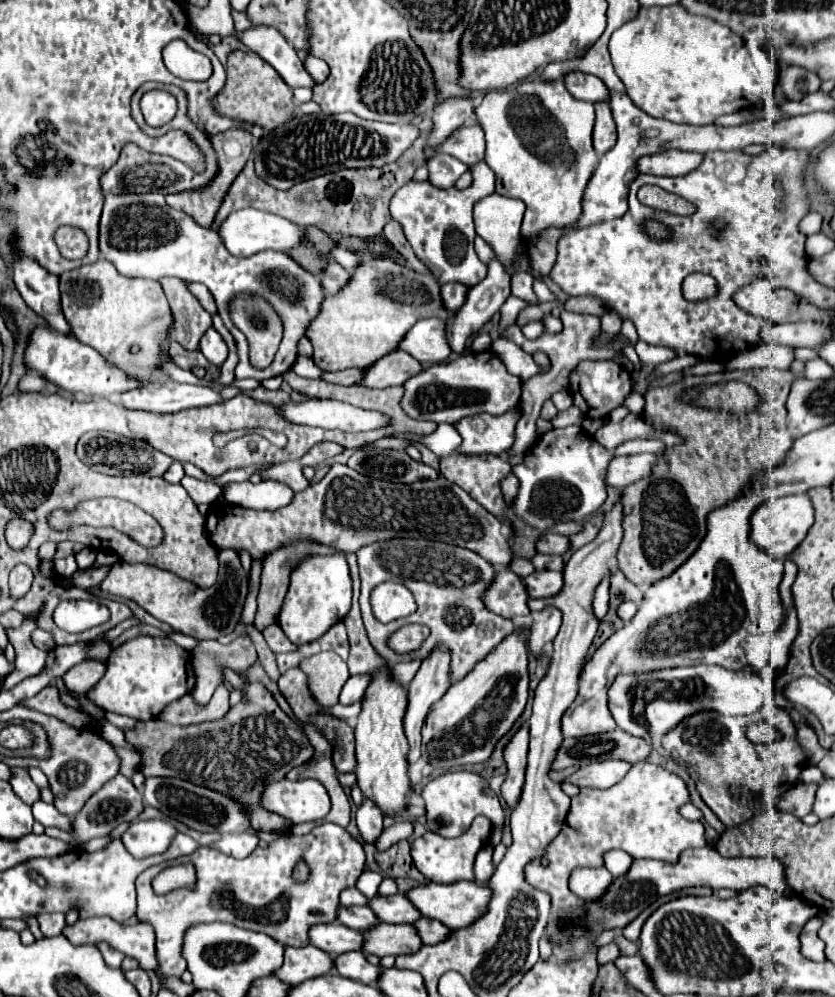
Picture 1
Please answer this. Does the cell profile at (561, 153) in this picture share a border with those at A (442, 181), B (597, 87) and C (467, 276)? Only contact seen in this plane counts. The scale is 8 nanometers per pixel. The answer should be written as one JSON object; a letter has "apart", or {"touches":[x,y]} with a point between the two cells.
{"A":"apart","B":{"touches":[574,95]},"C":{"touches":[492,172]}}

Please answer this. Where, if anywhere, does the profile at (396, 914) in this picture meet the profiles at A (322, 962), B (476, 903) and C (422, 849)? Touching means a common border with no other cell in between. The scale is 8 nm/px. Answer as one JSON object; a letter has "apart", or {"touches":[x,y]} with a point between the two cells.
{"A":"apart","B":{"touches":[413,904]},"C":"apart"}

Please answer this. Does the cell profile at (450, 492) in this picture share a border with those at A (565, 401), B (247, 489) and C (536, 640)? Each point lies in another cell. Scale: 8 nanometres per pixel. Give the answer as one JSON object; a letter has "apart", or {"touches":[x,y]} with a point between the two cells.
{"A":"apart","B":{"touches":[260,509]},"C":"apart"}

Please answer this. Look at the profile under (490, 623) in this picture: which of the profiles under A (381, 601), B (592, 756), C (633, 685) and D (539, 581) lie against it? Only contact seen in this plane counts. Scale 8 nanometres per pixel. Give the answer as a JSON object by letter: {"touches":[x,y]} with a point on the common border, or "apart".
{"A":{"touches":[394,582]},"B":"apart","C":"apart","D":"apart"}

